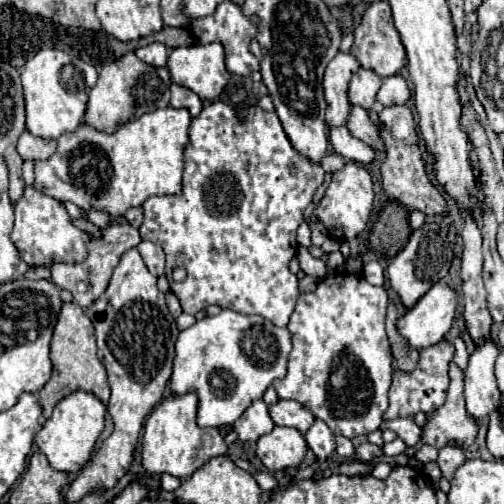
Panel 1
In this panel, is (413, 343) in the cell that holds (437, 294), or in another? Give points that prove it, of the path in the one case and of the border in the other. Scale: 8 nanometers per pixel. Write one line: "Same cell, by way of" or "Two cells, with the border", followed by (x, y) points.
Same cell, by way of (439, 311)

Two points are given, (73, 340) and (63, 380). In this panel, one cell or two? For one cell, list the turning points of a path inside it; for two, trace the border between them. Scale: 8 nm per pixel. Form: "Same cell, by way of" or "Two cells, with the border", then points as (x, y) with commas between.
Same cell, by way of (68, 357)

